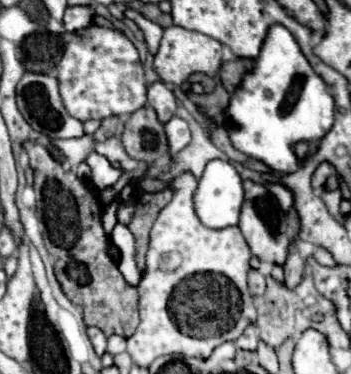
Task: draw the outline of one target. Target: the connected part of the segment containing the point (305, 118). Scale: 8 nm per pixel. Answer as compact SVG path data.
M273 25L263 41L259 57L255 59L255 71L251 71L251 75L243 77L243 83L231 97L231 105L223 111L223 115L239 125L237 131L229 131L229 137L239 151L265 163L273 171L291 173L291 171L299 169L295 145L301 141L305 141L305 143L319 141L333 125L333 111L335 111L333 97L331 97L325 81L311 69L309 61L301 53L293 35L283 25Z

